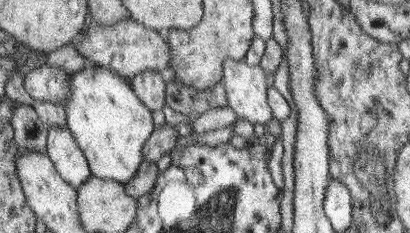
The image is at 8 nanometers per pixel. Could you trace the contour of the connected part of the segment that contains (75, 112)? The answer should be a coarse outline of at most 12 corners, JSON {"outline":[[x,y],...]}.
{"outline":[[86,63],[66,128],[89,173],[125,183],[144,161],[151,112],[124,77]]}

